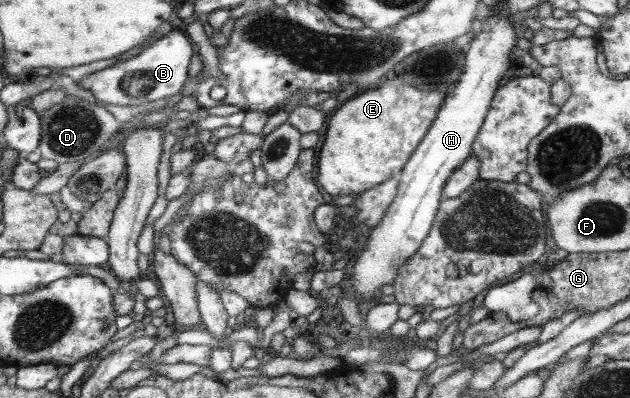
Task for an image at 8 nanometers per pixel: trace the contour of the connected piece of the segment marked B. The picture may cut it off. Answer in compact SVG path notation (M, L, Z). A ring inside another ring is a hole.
M170 31L156 42L140 52L137 57L126 61L118 61L109 67L84 76L78 85L90 90L96 102L117 104L120 106L136 106L152 100L171 97L178 94L188 80L188 64L196 55L187 33L183 31Z

